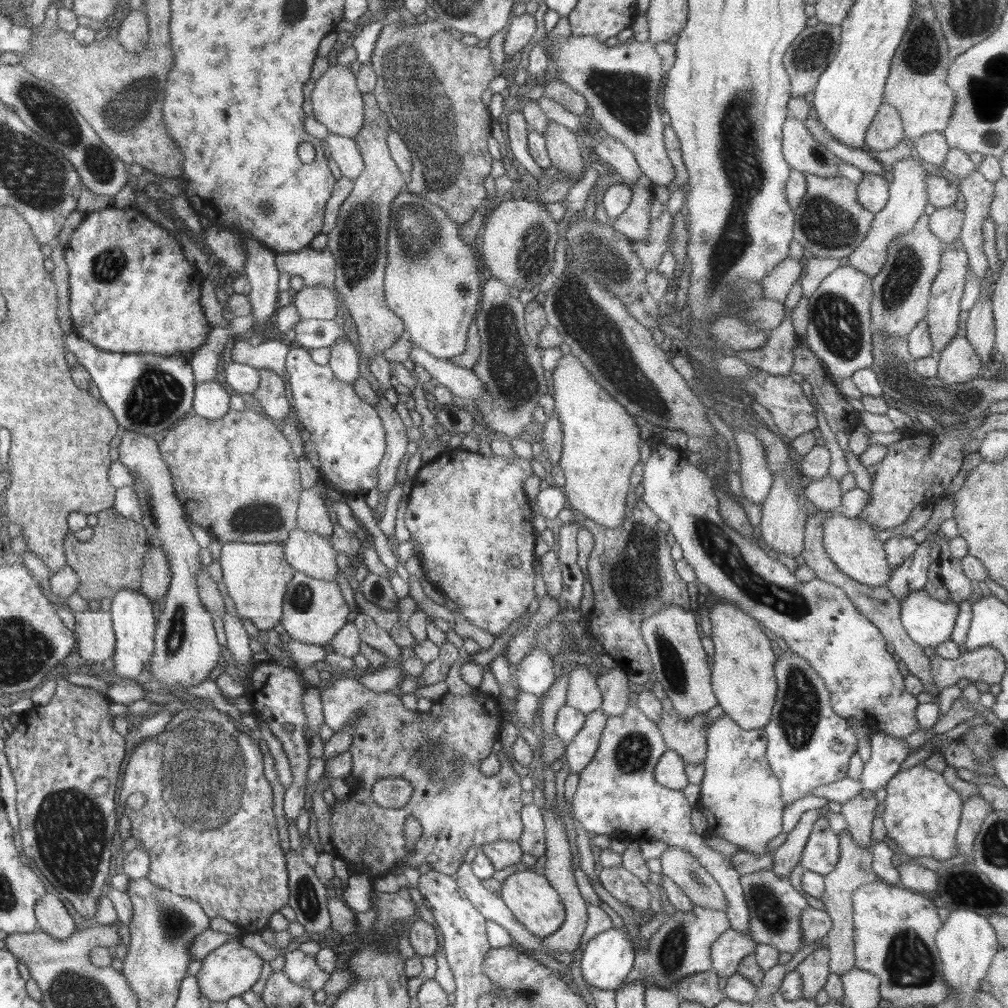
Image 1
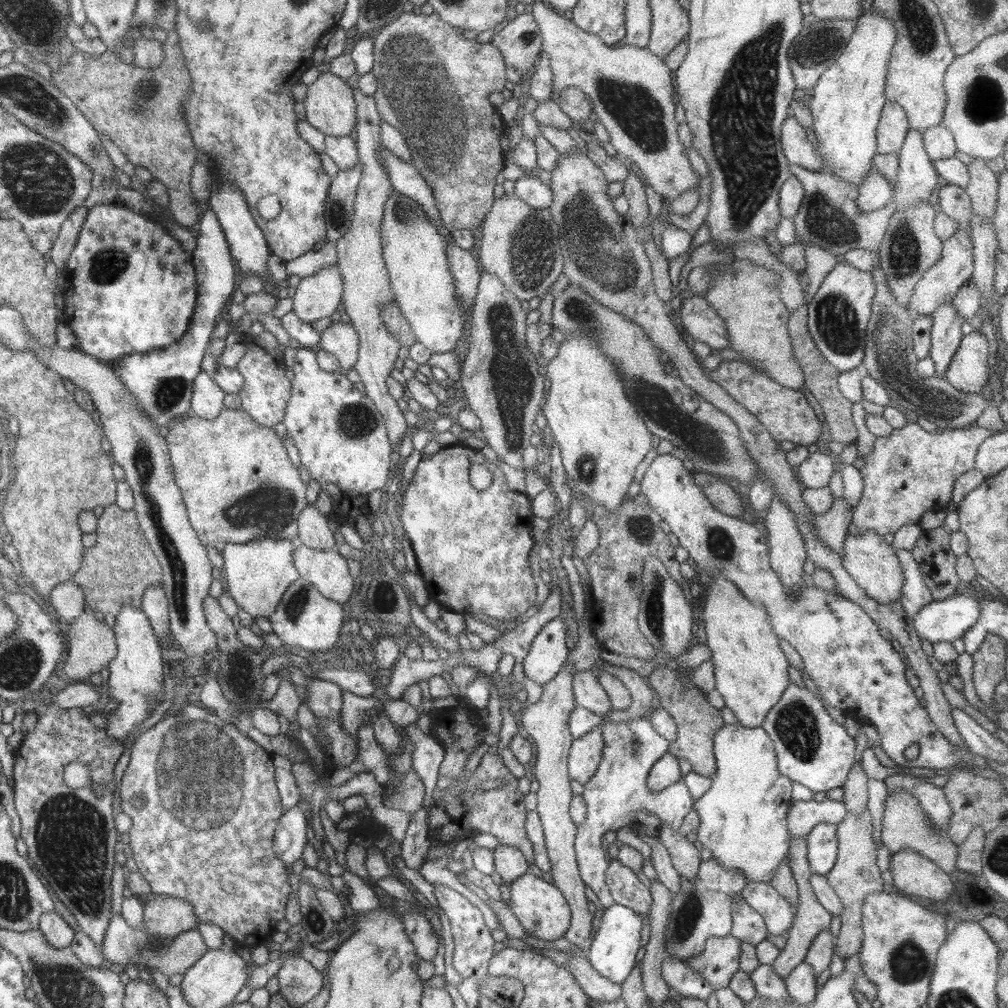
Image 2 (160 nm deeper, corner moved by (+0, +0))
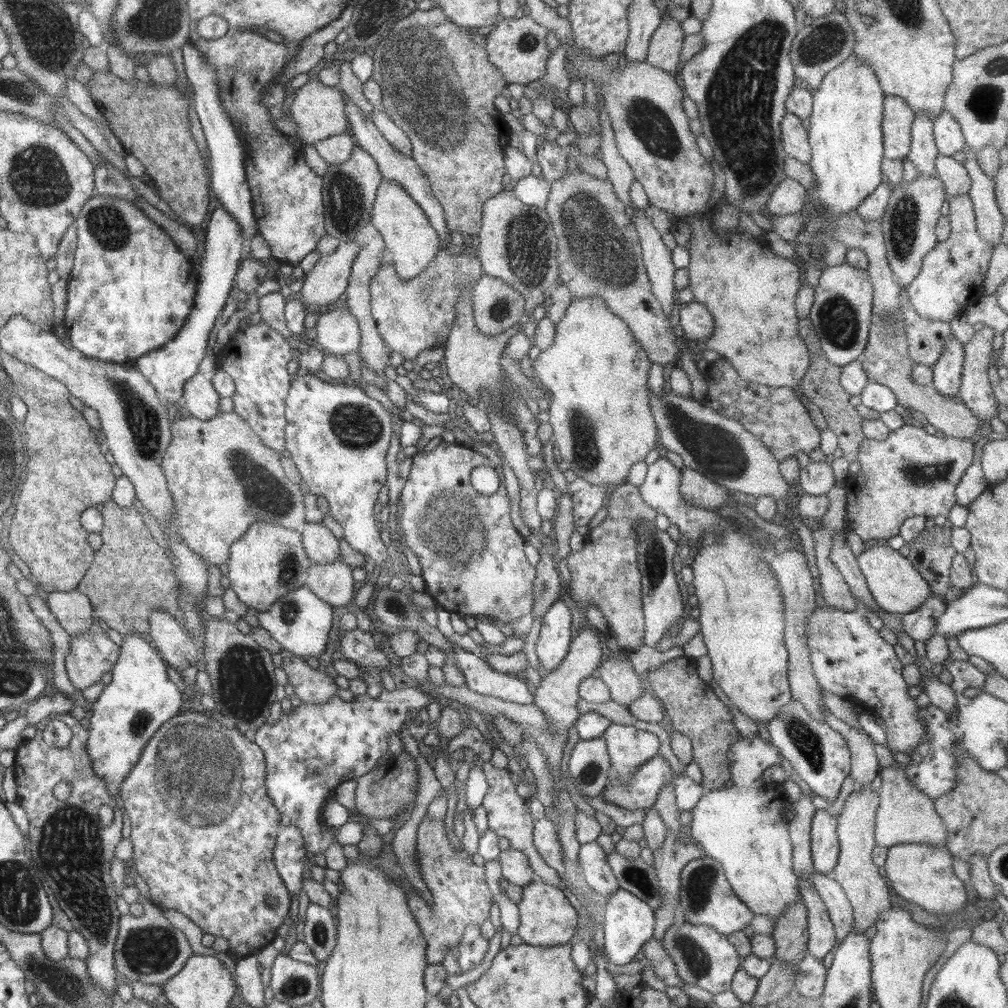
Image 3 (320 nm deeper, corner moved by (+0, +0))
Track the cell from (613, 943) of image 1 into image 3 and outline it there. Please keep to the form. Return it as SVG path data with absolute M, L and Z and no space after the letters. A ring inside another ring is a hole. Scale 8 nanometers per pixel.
M618 889L607 898L603 926L604 950L612 964L624 966L632 962L641 946L653 937L655 927L654 909L641 898L624 889Z

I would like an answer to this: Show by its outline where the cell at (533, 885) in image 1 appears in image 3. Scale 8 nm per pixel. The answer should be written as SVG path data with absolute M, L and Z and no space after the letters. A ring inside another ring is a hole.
M535 879L524 886L522 892L523 897L517 904L520 914L517 934L520 938L532 946L550 947L569 943L575 935L579 916L566 898L565 891Z

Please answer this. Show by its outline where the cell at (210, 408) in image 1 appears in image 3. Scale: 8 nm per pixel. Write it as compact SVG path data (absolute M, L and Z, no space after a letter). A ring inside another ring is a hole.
M216 353L204 355L198 365L197 373L186 381L179 406L186 408L192 416L208 420L219 413L218 401L221 396L213 387L213 376L218 369L215 364Z

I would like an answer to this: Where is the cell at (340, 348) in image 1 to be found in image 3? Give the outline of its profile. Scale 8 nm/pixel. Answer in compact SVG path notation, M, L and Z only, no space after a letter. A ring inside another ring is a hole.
M346 306L333 307L319 316L316 324L315 345L328 350L330 355L342 356L348 352L358 352L361 331L357 320Z

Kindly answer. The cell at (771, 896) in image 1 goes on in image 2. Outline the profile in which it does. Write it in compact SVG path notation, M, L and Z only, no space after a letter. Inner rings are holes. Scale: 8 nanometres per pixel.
M748 881L747 885L742 889L741 898L764 919L768 934L775 934L776 936L780 936L780 934L786 935L787 930L794 922L795 912L792 912L791 903L772 884Z

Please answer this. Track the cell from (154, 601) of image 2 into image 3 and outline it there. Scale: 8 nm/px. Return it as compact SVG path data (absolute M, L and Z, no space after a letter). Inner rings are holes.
M158 609L152 611L149 631L151 640L168 666L181 671L199 662L196 657L198 643L170 613Z

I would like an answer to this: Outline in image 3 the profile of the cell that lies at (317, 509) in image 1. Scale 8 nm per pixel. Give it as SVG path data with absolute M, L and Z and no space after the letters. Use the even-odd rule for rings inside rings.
M306 522L300 538L312 564L324 565L342 559L338 538L321 523Z

